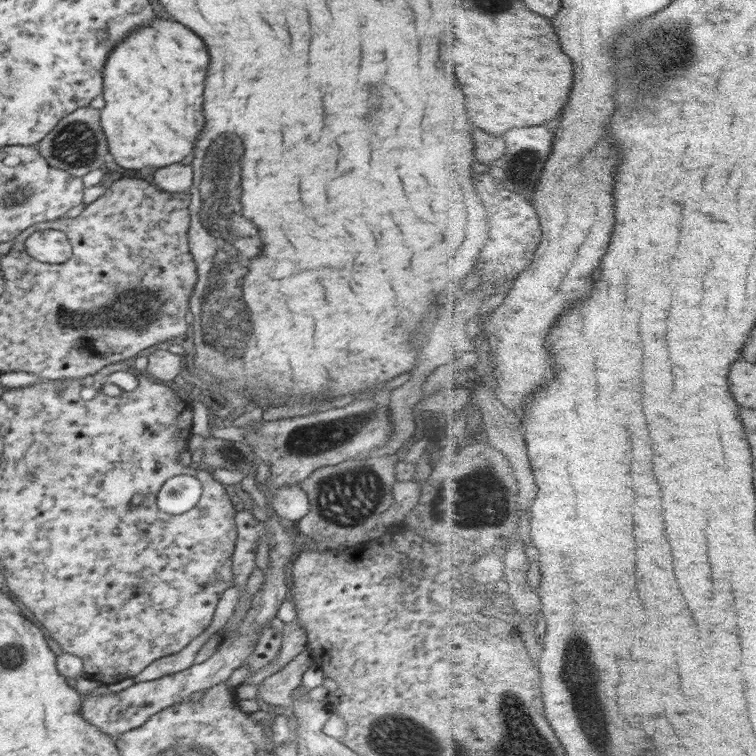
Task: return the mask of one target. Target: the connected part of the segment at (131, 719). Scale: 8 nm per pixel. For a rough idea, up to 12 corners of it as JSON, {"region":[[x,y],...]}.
{"region":[[264,522],[270,570],[250,612],[208,660],[84,697],[84,720],[116,740],[224,683],[291,595],[294,539]]}

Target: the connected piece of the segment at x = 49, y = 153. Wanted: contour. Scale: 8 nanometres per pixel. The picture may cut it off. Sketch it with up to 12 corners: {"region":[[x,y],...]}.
{"region":[[73,110],[36,144],[54,168],[104,168],[100,110]]}

